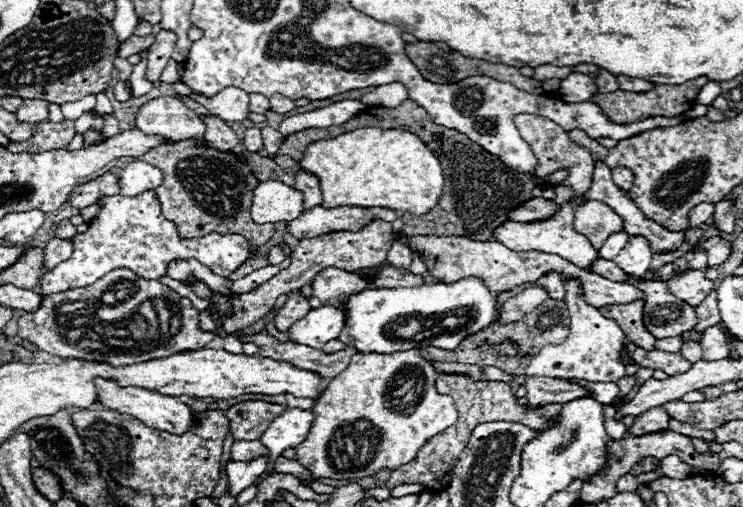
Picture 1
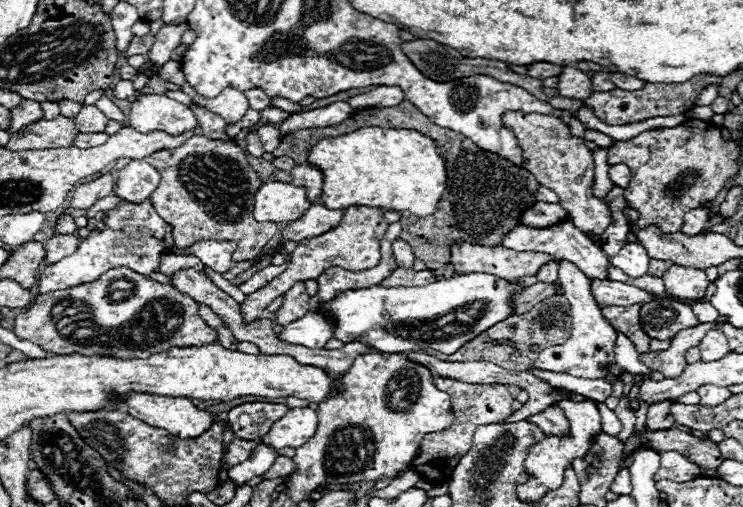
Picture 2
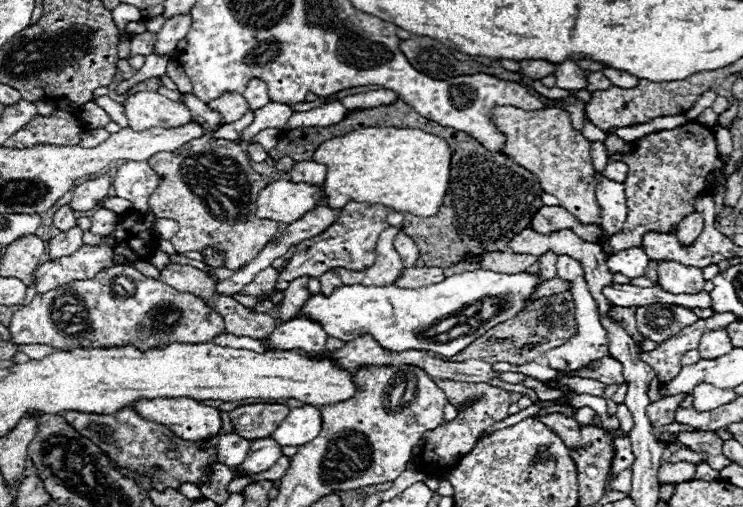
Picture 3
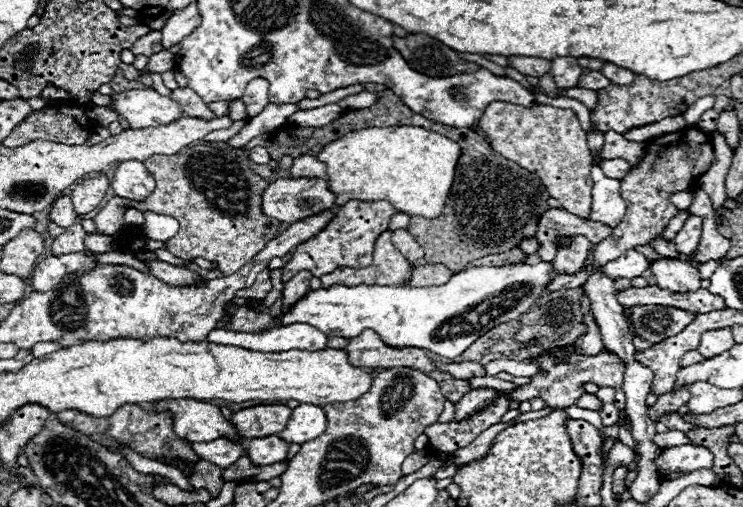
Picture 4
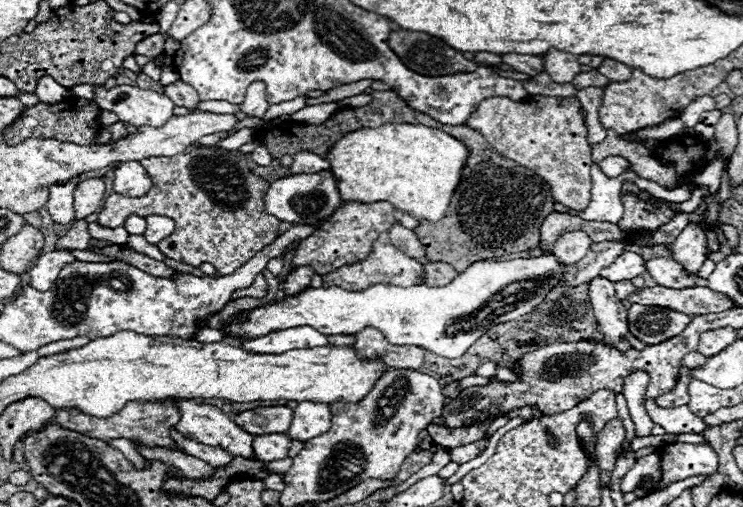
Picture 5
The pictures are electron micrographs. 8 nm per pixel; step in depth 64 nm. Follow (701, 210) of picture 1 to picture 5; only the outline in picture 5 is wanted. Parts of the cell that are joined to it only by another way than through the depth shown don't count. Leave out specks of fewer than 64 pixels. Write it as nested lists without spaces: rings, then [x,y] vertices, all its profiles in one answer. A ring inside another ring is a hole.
[[[690,222],[672,244],[672,258],[678,260],[690,274],[696,274],[706,260],[706,236],[700,222]]]

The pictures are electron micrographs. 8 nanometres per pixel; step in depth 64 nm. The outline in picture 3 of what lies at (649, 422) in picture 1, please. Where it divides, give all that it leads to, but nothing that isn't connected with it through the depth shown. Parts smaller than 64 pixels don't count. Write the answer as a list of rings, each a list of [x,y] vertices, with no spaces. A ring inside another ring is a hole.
[[[676,394],[676,396],[664,396],[656,402],[652,402],[646,410],[648,414],[648,420],[654,428],[660,428],[660,426],[666,426],[666,424],[672,424],[674,422],[674,410],[680,406],[680,400],[684,396]]]

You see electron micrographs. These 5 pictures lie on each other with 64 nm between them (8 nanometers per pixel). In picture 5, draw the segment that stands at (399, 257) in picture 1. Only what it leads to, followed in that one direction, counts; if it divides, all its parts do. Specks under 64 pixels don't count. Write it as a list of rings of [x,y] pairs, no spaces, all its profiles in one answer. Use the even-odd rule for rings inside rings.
[[[394,224],[388,232],[390,232],[392,244],[396,244],[396,248],[400,248],[406,256],[412,256],[416,260],[420,260],[420,258],[426,256],[424,246],[420,244],[418,236],[412,230],[408,230],[408,228],[400,226],[400,224]]]

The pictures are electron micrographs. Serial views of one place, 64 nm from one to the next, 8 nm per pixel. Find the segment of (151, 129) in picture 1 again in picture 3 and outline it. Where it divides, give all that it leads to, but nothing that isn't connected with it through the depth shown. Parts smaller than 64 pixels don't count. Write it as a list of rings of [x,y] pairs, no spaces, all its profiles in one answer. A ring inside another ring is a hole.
[[[136,92],[124,104],[128,126],[136,132],[148,128],[178,128],[192,122],[184,104],[168,100],[158,92]]]

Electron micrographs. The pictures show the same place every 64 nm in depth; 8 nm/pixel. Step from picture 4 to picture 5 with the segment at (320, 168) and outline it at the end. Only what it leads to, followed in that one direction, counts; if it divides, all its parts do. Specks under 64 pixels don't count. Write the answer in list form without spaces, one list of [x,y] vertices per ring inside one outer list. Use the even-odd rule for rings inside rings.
[[[298,152],[292,158],[294,158],[294,162],[290,166],[292,174],[314,174],[314,172],[322,172],[322,170],[330,168],[330,164],[314,152]]]

